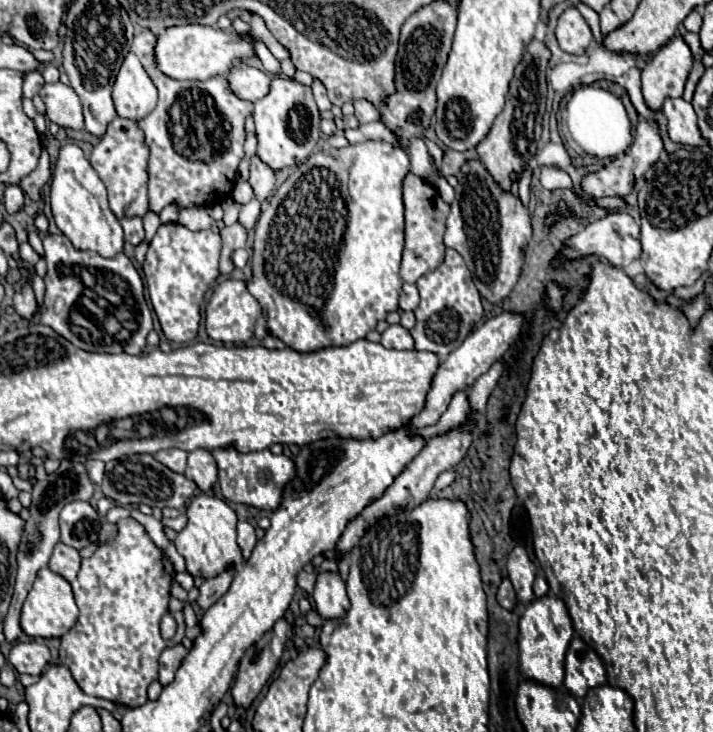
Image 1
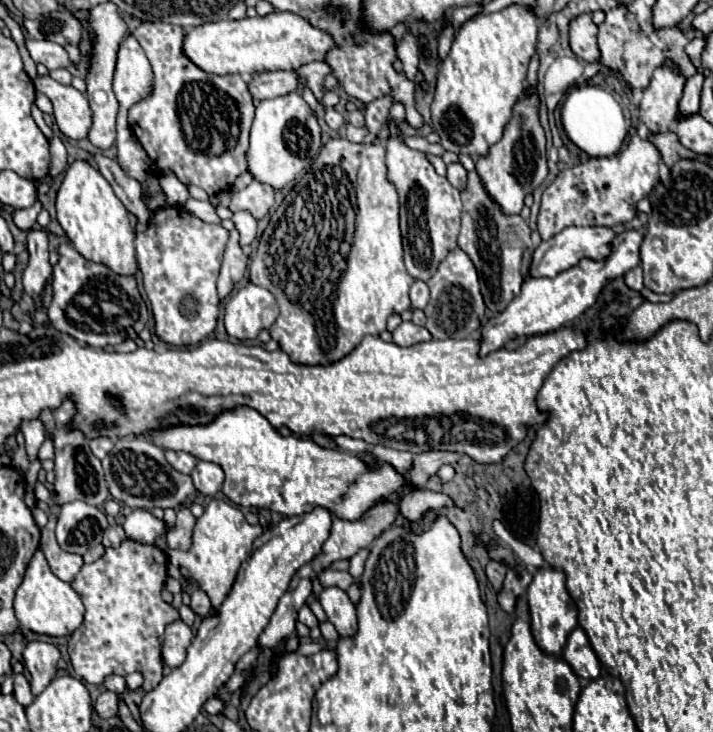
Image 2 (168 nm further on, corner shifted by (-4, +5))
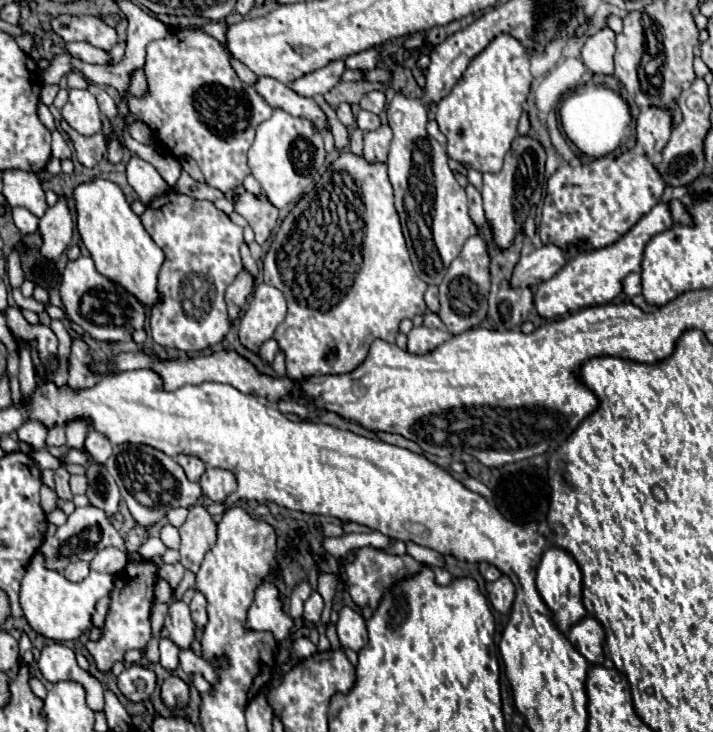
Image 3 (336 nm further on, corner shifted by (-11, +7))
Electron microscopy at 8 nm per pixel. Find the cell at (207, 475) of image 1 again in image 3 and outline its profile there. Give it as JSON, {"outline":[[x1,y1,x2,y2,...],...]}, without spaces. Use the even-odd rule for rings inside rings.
{"outline":[[206,467,198,483,202,493,212,501,224,501,236,489,236,477,230,471,218,467]]}

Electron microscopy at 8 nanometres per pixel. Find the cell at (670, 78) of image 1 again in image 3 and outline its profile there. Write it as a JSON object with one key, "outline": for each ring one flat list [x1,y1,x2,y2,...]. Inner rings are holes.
{"outline":[[642,109,636,119,636,139,640,149,652,157,660,153,670,139,672,131,672,111,670,109]]}

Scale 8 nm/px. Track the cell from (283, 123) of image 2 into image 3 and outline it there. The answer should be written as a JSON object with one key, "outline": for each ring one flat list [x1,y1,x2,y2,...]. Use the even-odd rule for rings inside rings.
{"outline":[[274,109,272,117,256,127,256,139,248,151,248,165,270,203,278,209,296,201,302,193,314,187,316,175,322,171,326,149,320,131,312,121,294,117,284,109]]}

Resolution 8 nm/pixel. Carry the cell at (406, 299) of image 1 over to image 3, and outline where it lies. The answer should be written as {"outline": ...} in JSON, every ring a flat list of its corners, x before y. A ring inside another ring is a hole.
{"outline":[[428,285,426,293,424,293,424,301,430,311,438,311,440,305,438,305,438,287,436,285]]}

